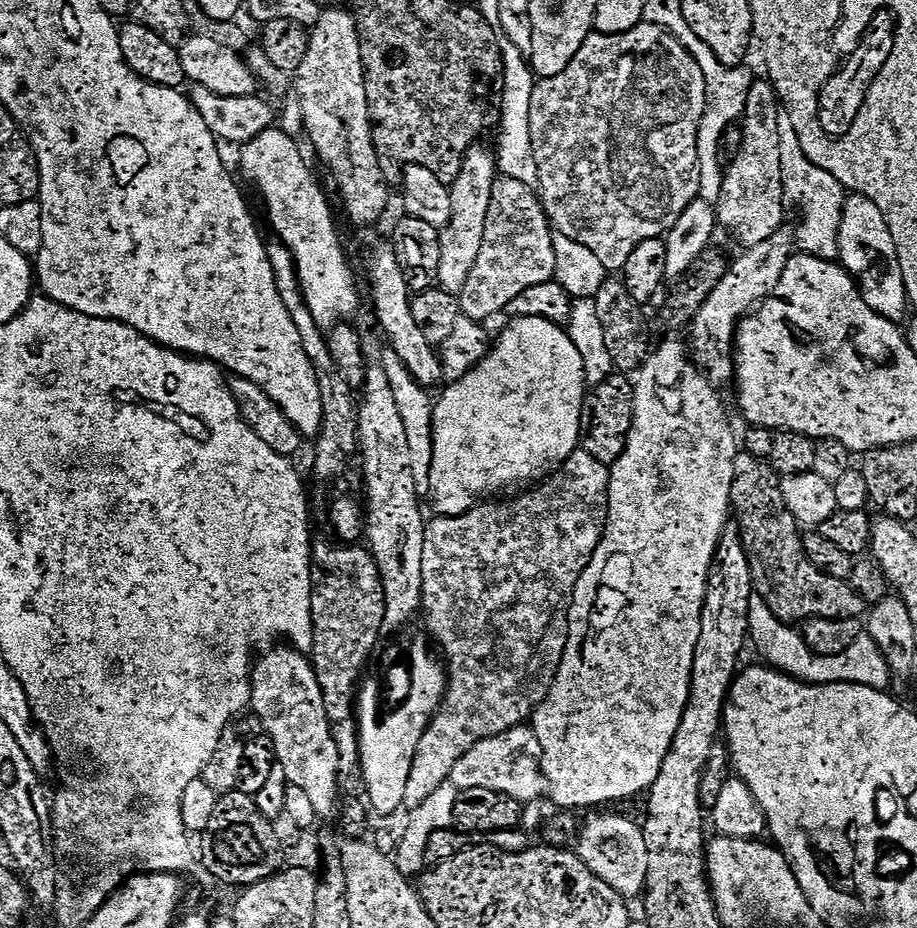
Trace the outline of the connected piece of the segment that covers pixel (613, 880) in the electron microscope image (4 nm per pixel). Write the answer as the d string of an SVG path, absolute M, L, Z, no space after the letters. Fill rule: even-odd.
M600 814L592 816L589 824L581 827L580 839L582 844L588 848L588 854L584 856L585 864L589 870L600 879L608 882L612 889L628 900L636 899L643 893L648 879L648 851L646 850L645 834L643 827L628 818L614 814ZM596 826L610 826L609 830L599 830ZM611 842L611 856L600 846L606 846Z

